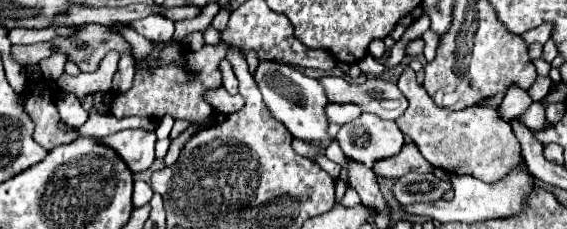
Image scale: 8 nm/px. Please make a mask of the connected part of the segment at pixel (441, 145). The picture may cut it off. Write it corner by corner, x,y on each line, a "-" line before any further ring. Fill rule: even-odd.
405,65
397,87
409,99
409,109
397,119
397,125
417,145
421,155
431,165
441,167
453,175
473,175
481,181
495,183
511,173
515,167
521,167
525,163
521,155
521,145
511,125
505,123
493,107
479,103
463,111
439,109
431,101
427,91
417,83
415,71
409,65

